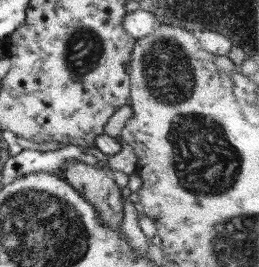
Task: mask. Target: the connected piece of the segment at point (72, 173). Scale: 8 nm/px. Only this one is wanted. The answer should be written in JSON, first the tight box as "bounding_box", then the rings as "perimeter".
{"bounding_box":[61,162,123,229],"perimeter":[[[69,162],[62,167],[61,177],[91,206],[106,227],[118,229],[123,217],[120,189],[102,169]]]}

